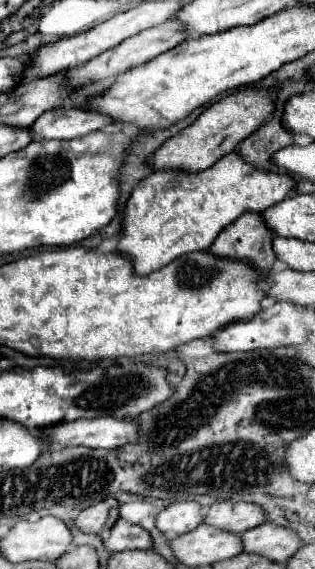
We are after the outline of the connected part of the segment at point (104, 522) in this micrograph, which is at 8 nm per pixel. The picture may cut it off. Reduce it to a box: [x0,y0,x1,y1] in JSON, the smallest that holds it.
[75,498,119,534]

